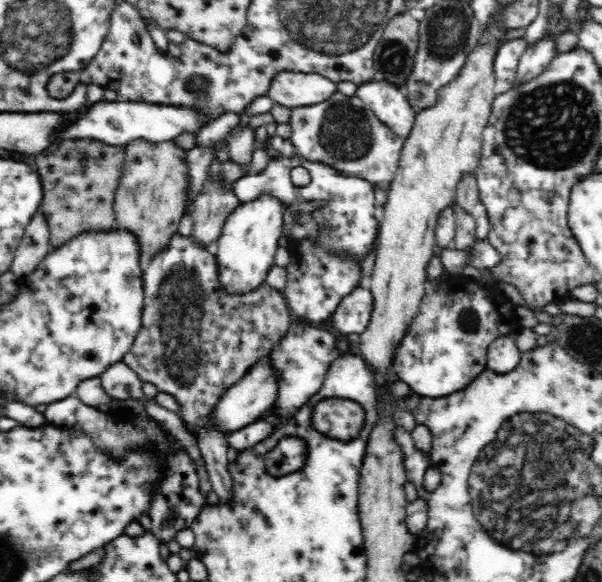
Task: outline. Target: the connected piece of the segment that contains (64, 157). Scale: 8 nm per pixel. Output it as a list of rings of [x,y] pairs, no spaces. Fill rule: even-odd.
[[[65,139],[37,154],[31,161],[41,176],[41,213],[49,224],[51,249],[81,233],[116,229],[114,195],[124,169],[124,146],[107,145],[96,139]]]

